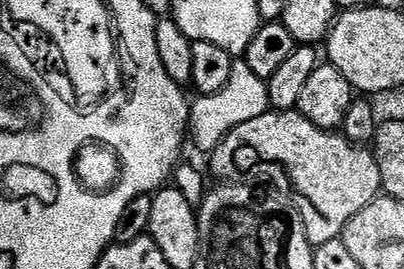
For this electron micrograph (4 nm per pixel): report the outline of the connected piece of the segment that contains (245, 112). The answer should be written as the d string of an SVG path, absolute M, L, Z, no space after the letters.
M243 58L234 59L223 88L217 93L200 95L195 100L190 105L189 137L196 143L196 148L206 154L212 153L230 130L247 120L268 113L270 109L268 83L256 76Z

